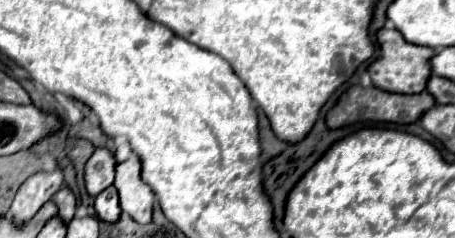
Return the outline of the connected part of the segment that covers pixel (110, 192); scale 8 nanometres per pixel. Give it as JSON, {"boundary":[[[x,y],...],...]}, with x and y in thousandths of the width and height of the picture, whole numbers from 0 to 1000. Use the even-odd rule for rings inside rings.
{"boundary":[[[240,782],[209,824],[209,882],[213,908],[231,933],[253,933],[262,916],[266,874],[262,874],[262,815],[253,782]]]}

